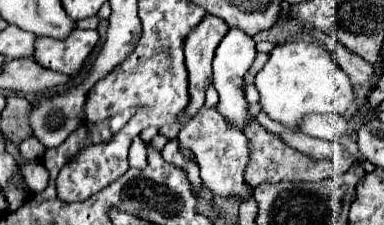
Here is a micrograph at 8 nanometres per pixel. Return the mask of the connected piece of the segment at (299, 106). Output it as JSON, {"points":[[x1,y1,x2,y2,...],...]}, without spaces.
{"points":[[302,39,276,45,270,51,268,63,256,75,260,105,270,119,296,127,306,113,354,113,358,109,348,75,332,61,330,53]]}

